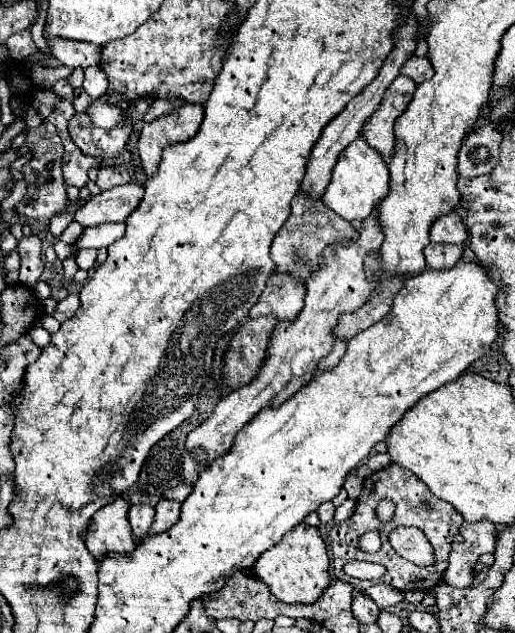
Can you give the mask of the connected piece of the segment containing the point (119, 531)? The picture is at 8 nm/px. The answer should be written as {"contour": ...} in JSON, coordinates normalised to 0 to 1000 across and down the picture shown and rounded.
{"contour":[[[229,785],[175,820],[167,842],[167,864],[194,889],[210,874],[256,874],[264,855],[249,829],[249,791]]]}

